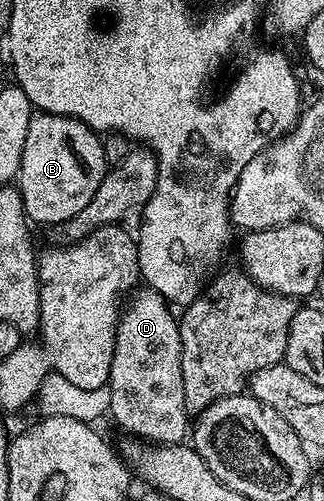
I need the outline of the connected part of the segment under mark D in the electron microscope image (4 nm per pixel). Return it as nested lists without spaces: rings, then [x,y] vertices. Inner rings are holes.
[[[140,286],[131,293],[128,305],[123,305],[116,325],[116,345],[107,386],[111,390],[110,416],[126,428],[133,437],[157,444],[179,444],[189,435],[190,413],[184,409],[182,382],[182,338],[173,309],[154,289]]]

